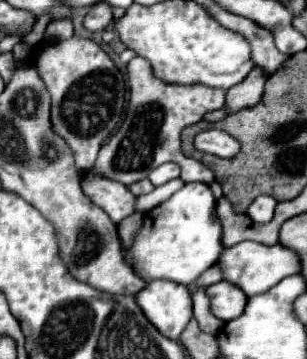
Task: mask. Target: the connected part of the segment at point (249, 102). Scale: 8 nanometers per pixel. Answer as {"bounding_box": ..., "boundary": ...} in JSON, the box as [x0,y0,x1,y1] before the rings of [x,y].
{"bounding_box":[204,67,266,121],"boundary":[[[254,67],[236,87],[230,87],[226,91],[224,107],[214,111],[214,113],[208,113],[204,119],[206,121],[220,121],[220,119],[224,119],[230,113],[254,107],[260,101],[260,97],[262,97],[264,83],[266,83],[266,77],[262,75],[262,69]]]}

